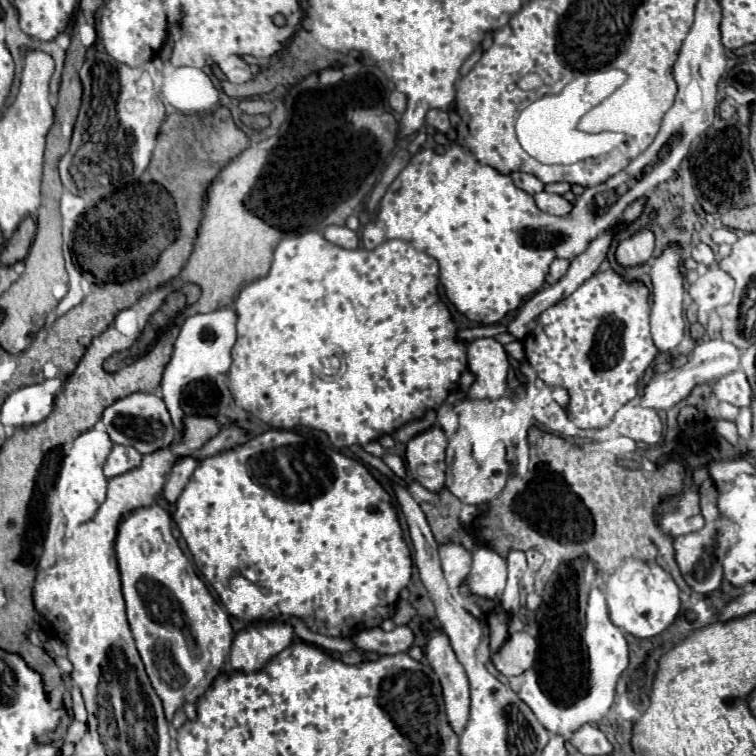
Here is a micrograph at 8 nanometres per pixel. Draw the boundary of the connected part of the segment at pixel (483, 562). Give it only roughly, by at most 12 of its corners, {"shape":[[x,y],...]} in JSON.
{"shape":[[489,547],[473,551],[471,573],[461,587],[499,599],[507,561]]}

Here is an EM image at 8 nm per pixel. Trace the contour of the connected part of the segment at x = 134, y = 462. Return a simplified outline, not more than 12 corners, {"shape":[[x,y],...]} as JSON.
{"shape":[[113,445],[105,477],[117,477],[141,465],[133,447]]}

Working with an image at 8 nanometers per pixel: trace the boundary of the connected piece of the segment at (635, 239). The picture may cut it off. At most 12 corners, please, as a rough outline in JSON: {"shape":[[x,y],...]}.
{"shape":[[649,227],[619,241],[615,259],[621,267],[649,263],[655,235]]}

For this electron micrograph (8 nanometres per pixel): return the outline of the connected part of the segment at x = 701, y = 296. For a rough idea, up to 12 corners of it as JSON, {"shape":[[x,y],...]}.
{"shape":[[709,271],[689,287],[699,323],[733,297],[733,279]]}

